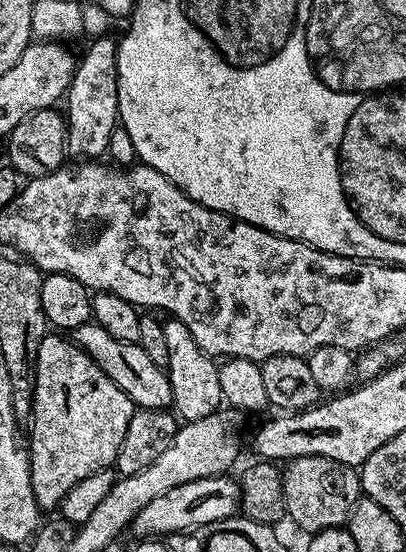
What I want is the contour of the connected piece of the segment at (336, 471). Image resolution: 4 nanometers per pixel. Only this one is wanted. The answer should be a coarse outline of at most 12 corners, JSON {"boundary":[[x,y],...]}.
{"boundary":[[296,456],[281,477],[286,513],[310,534],[342,527],[360,471]]}

